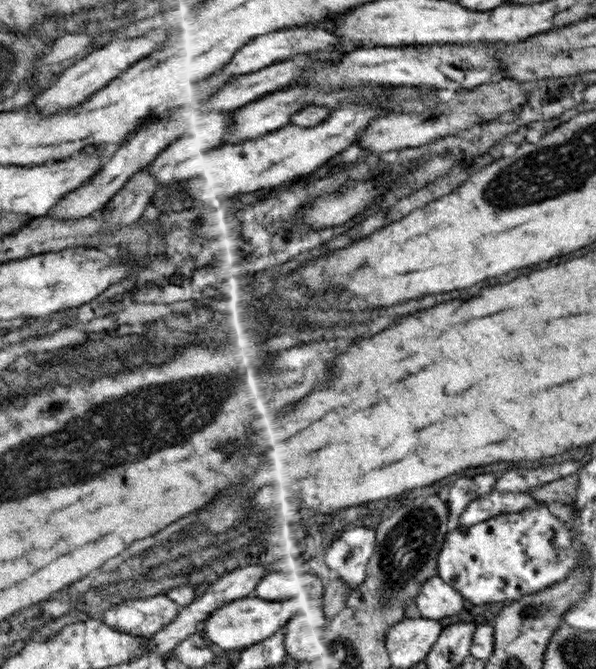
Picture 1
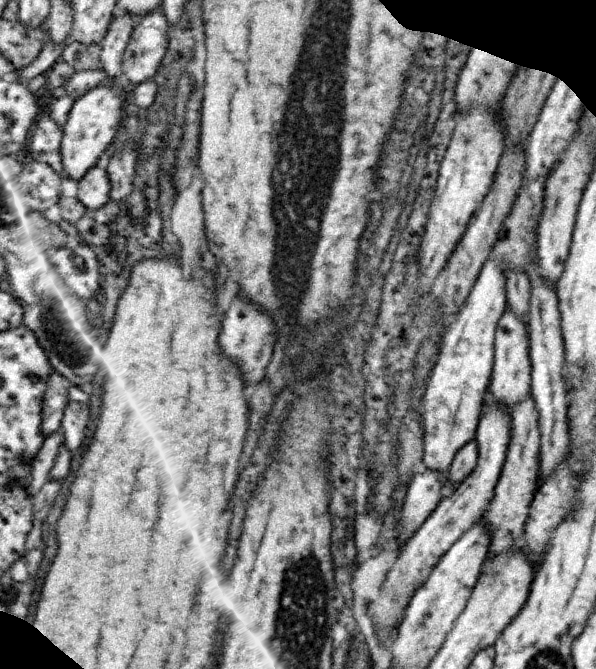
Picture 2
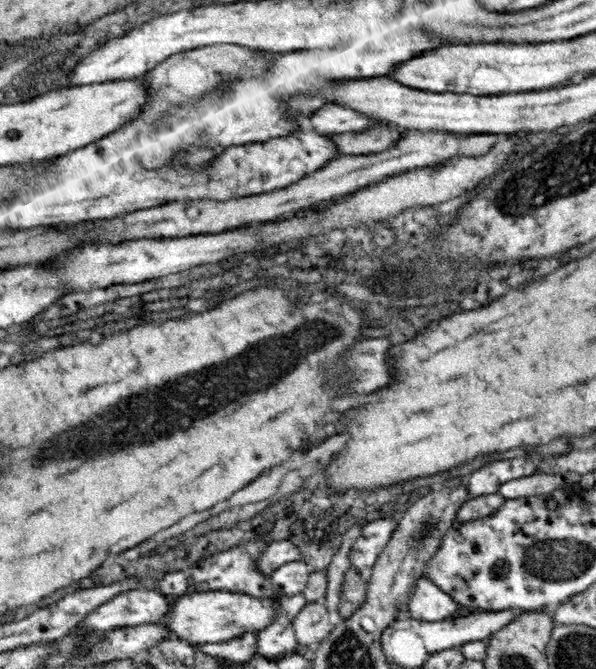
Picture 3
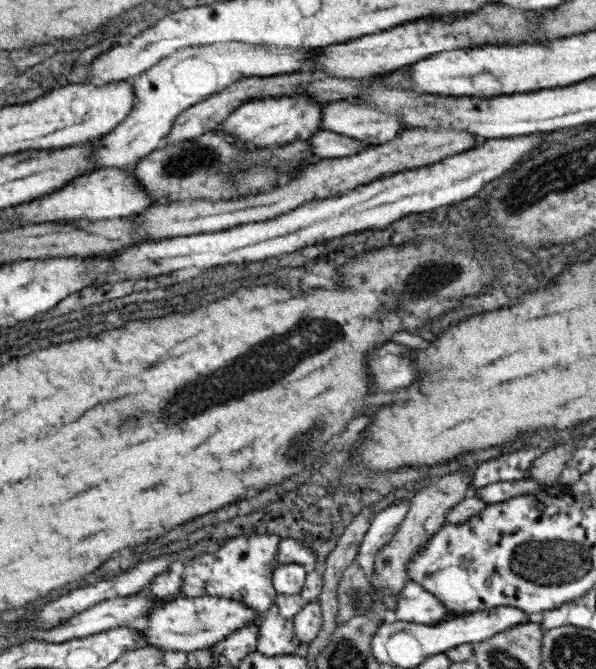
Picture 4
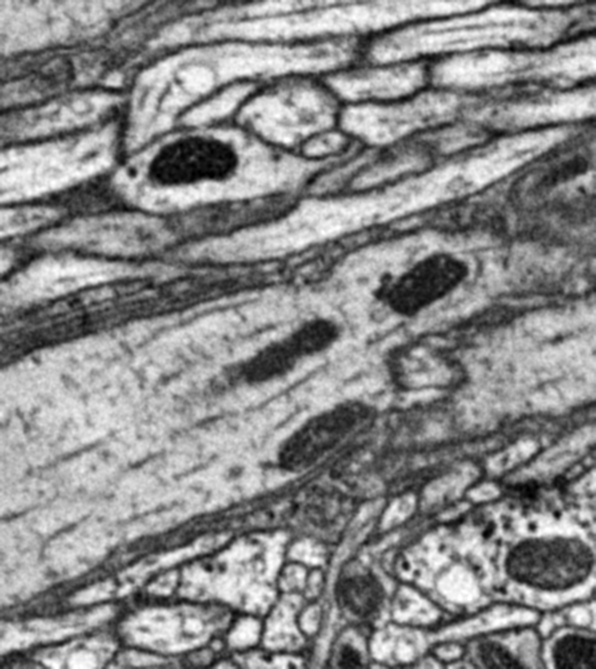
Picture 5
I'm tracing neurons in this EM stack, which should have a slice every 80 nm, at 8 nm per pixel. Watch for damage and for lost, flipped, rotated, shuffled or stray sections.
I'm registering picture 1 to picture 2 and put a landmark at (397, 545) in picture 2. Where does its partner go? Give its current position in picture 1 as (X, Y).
(428, 132)

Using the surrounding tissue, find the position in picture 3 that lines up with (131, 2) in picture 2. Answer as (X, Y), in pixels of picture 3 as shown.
(108, 644)

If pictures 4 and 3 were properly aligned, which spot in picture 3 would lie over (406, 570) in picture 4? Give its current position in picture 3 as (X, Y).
(411, 568)

